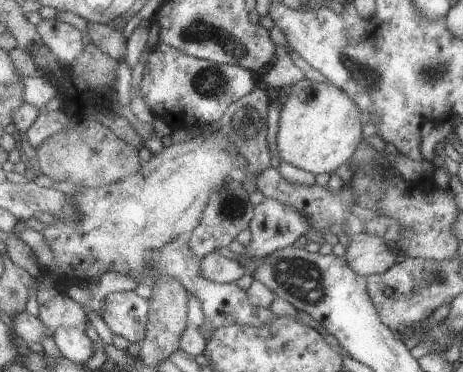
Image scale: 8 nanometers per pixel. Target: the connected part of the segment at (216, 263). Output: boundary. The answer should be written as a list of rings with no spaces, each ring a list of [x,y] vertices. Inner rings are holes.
[[[220,251],[205,256],[201,263],[203,275],[214,282],[231,283],[240,280],[244,274],[250,274],[236,259],[228,258]]]

